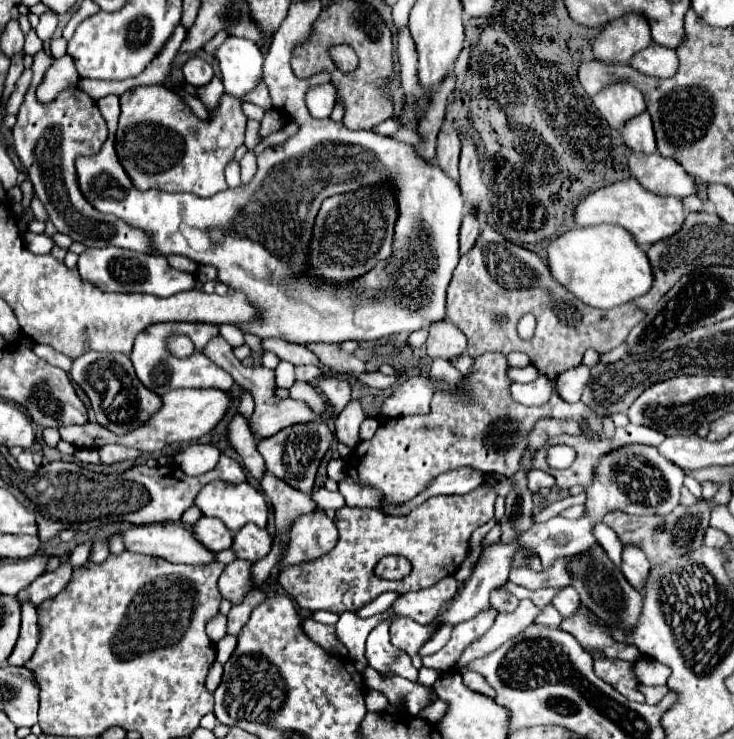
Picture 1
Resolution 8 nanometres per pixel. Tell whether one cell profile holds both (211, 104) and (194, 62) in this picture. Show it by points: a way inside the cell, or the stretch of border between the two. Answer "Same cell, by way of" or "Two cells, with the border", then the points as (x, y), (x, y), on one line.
Two cells, with the border (197, 88), (205, 87), (205, 85), (211, 82), (213, 77), (216, 75)

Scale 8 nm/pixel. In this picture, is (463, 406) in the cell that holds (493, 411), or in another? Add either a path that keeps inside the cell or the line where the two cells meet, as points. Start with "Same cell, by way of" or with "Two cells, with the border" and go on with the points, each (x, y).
Same cell, by way of (480, 399)

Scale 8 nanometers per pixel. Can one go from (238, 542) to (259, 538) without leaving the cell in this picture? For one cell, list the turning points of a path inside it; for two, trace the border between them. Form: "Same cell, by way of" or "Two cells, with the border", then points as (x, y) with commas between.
Same cell, by way of (245, 533), (252, 530)

